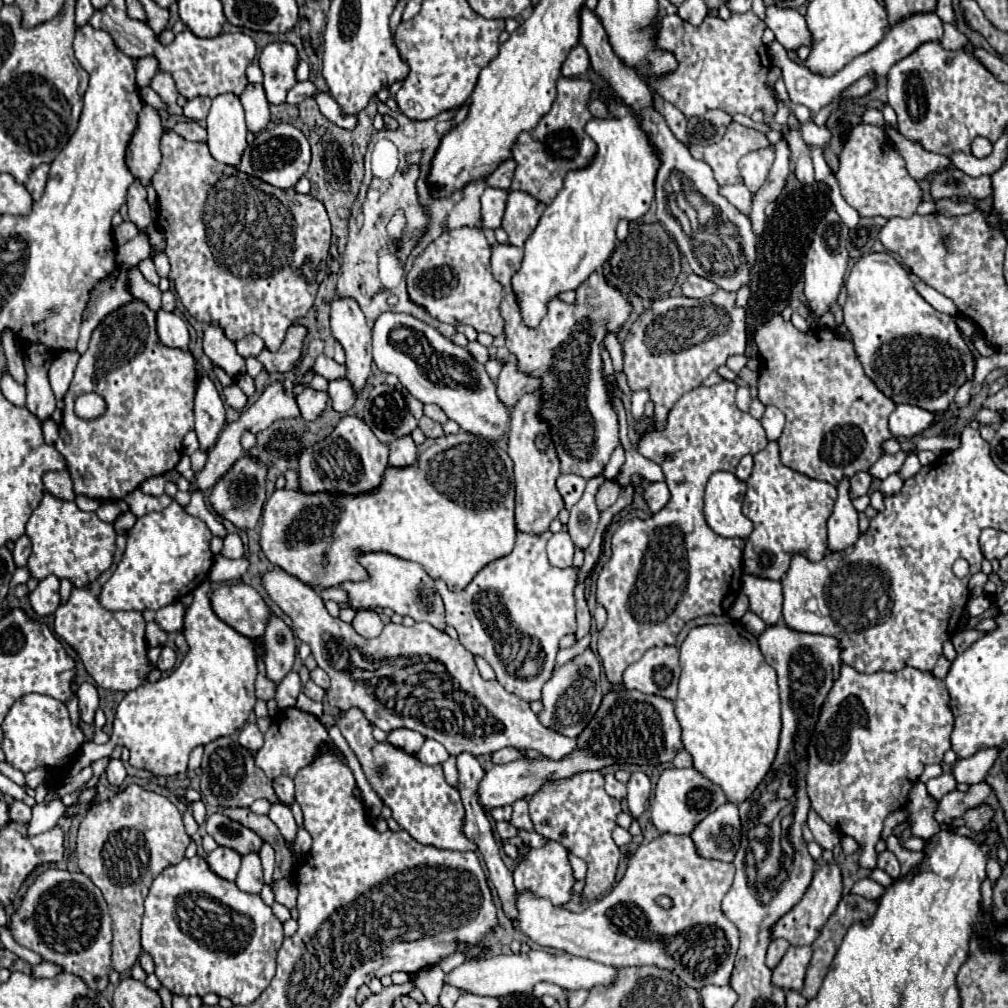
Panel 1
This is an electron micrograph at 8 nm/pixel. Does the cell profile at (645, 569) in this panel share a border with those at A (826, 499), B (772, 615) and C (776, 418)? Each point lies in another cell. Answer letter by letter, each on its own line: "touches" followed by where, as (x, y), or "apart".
A: touches (741, 557)
B: touches (741, 583)
C: touches (764, 430)

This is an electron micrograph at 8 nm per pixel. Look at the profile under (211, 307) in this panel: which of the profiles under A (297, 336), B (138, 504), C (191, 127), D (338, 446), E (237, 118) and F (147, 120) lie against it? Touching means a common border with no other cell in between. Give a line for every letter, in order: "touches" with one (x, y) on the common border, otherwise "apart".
A: touches (283, 339)
B: apart
C: touches (184, 137)
D: apart
E: touches (216, 160)
F: touches (160, 153)

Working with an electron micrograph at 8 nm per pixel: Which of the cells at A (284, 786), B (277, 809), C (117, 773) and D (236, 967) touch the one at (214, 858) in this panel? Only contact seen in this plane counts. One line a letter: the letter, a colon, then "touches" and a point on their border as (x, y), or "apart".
A: apart
B: apart
C: apart
D: touches (216, 873)

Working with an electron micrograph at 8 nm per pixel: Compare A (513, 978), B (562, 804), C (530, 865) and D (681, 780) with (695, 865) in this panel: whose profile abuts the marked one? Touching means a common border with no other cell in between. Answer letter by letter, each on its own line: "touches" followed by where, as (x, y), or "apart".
A: touches (590, 959)
B: touches (603, 894)
C: touches (539, 896)
D: touches (674, 833)

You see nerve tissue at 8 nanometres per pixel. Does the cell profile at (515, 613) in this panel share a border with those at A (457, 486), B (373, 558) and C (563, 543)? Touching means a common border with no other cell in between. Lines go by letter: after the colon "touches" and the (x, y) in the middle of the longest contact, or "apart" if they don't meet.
A: touches (478, 572)
B: touches (441, 600)
C: touches (548, 558)

